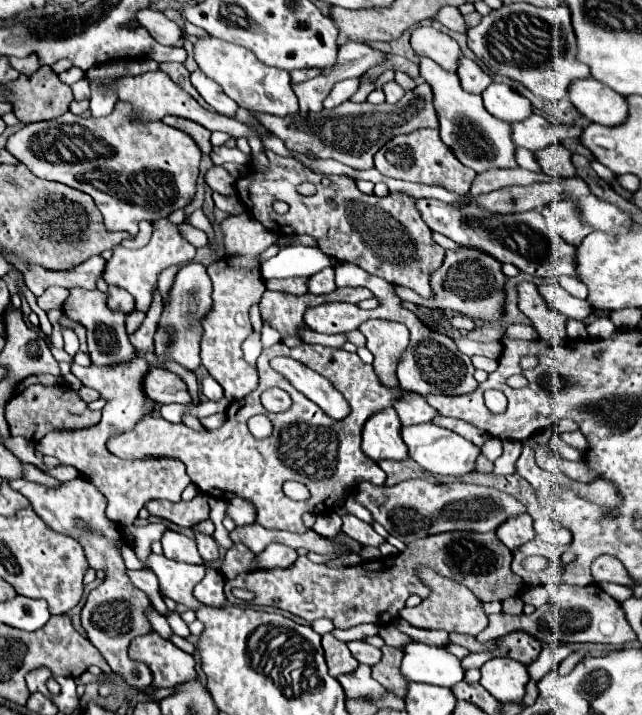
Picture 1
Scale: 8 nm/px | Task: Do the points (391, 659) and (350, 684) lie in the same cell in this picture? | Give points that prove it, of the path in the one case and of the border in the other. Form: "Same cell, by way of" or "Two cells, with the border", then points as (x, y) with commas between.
Two cells, with the border (371, 668), (372, 677), (376, 679), (376, 681), (379, 681), (387, 689), (387, 692)

